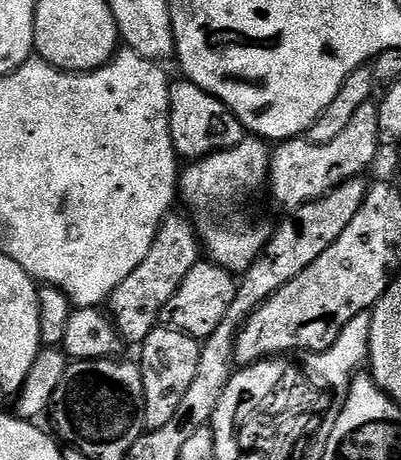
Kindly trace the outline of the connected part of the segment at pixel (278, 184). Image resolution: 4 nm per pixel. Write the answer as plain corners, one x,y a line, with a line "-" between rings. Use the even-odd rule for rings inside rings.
372,101
362,105
354,121
350,121
350,125
346,125
346,130
334,137
334,141
312,143
306,137
297,137
283,140
277,147
280,148
272,151
267,186
272,187
273,201
285,207
285,212
291,213
310,201
320,199
338,185
365,174
364,170
375,161
376,154
382,151
378,133
378,106

